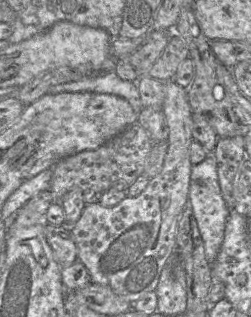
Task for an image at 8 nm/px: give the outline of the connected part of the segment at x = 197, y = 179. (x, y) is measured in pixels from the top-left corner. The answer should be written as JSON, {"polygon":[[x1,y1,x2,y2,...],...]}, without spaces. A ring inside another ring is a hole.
{"polygon":[[208,155,202,162,192,166,188,200,204,244,205,258,211,264,219,253,224,239,226,221,230,213,230,209,222,197,213,155]]}

